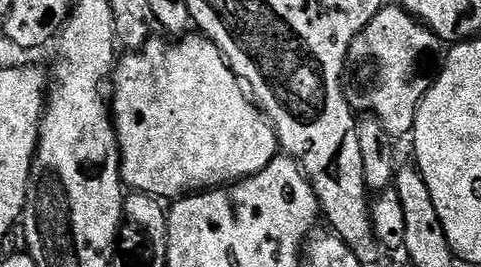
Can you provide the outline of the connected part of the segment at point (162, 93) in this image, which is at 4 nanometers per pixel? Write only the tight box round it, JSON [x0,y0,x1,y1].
[112,35,280,199]

